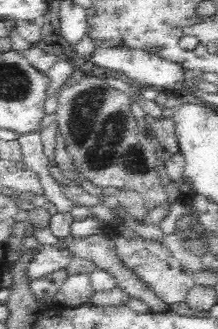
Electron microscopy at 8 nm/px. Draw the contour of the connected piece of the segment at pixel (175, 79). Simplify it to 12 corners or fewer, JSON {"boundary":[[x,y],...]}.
{"boundary":[[95,49],[89,64],[138,86],[175,89],[179,63],[142,49]]}

